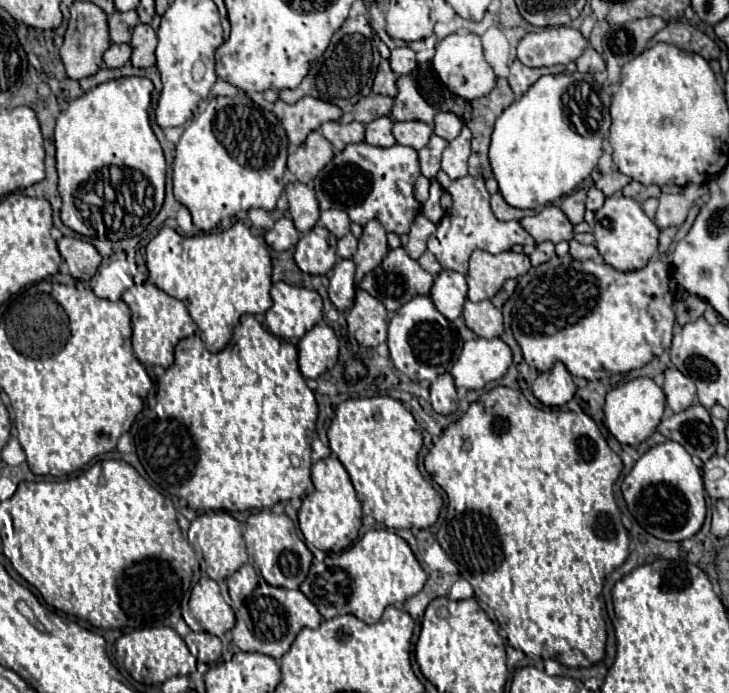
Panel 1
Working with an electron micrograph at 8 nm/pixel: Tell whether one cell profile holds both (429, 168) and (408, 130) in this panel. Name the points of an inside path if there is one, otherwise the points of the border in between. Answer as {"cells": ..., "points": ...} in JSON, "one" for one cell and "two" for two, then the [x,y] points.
{"cells":"two","points":[[417,151],[419,151],[419,149],[422,149],[423,147],[425,147],[425,145],[427,145],[427,143],[429,143],[431,135],[433,134]]}

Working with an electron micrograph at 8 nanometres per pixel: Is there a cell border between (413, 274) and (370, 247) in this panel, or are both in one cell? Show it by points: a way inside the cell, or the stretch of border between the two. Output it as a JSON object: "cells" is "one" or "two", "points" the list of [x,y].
{"cells":"two","points":[[362,280],[369,271],[372,271],[381,263],[390,249]]}

